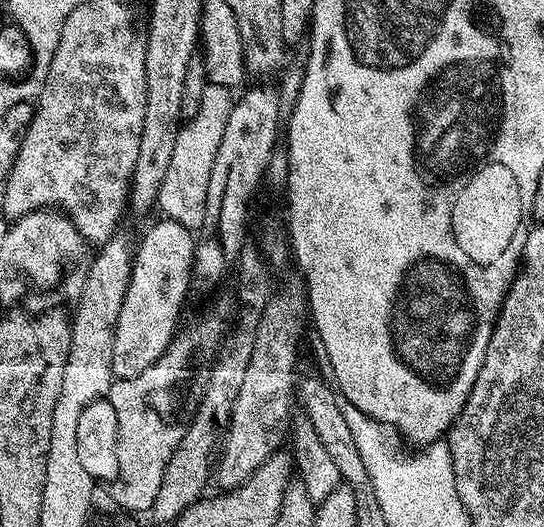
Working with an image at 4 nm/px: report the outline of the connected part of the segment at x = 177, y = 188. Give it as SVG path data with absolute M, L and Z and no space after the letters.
M208 82L201 96L201 105L197 115L186 120L177 133L177 145L173 145L173 157L169 160L169 169L165 172L165 181L161 181L161 193L158 210L166 218L177 221L192 229L202 228L205 221L205 201L209 193L209 177L213 174L213 161L217 158L217 148L221 146L221 136L225 134L225 121L229 121L229 109L233 102L232 88L222 87Z

